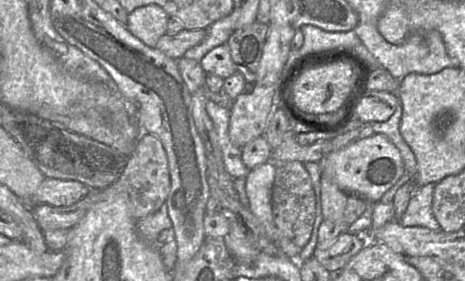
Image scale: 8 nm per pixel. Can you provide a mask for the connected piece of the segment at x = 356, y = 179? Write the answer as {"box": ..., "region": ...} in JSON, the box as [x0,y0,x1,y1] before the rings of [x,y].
{"box":[319,134,405,203],"region":[[[373,134],[362,138],[343,149],[331,151],[319,162],[322,173],[331,178],[342,190],[360,196],[369,203],[380,201],[384,193],[389,190],[405,173],[404,163],[397,147],[383,134]]]}

